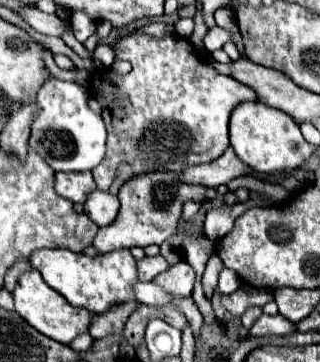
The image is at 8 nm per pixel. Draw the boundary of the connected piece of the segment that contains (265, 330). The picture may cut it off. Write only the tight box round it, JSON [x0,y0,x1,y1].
[248,314,296,338]

